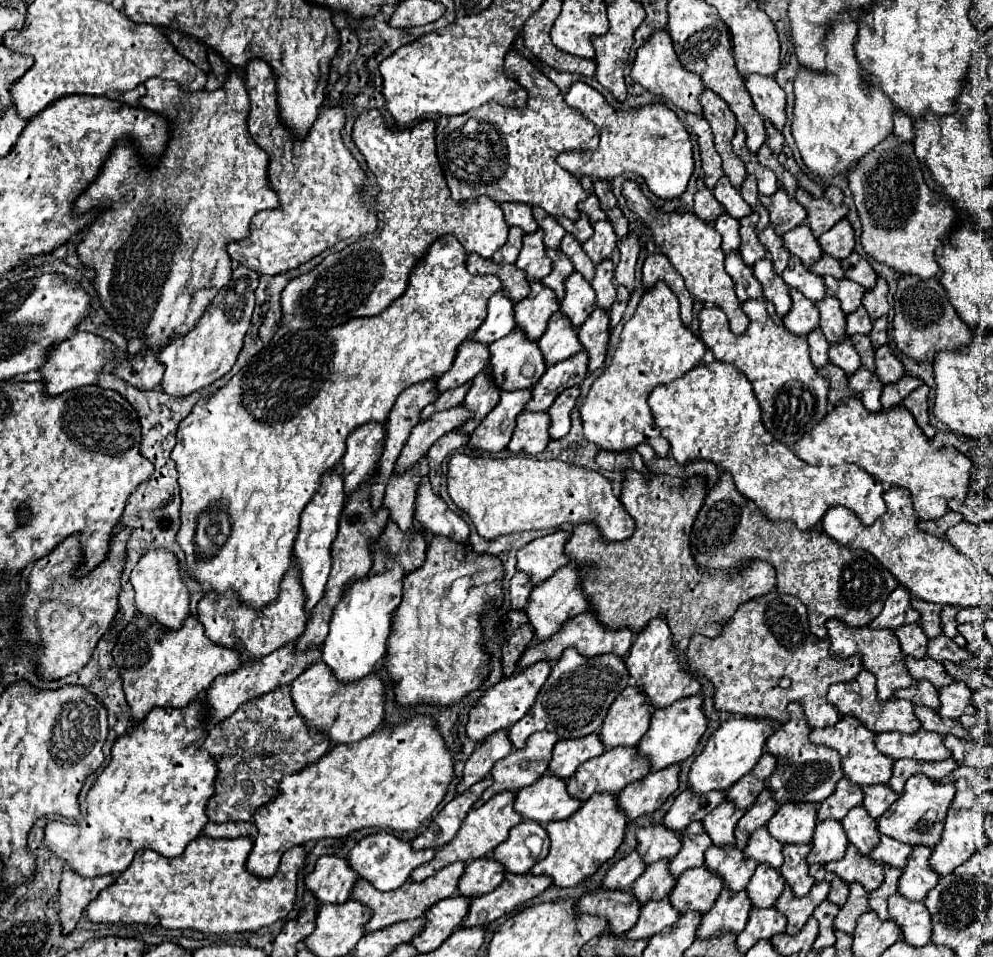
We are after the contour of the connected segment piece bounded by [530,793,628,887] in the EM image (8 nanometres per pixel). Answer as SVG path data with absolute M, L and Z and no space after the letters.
M594 793L594 797L590 797L590 801L586 801L572 817L546 825L552 841L550 853L546 859L538 861L530 873L552 877L556 887L574 887L582 879L596 873L596 869L616 853L616 849L624 841L626 823L626 815L622 813L622 809L618 809L618 797Z

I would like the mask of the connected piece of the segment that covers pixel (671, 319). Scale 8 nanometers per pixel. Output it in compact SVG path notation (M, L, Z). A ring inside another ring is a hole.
M656 283L640 299L634 315L624 325L618 349L612 363L594 381L590 393L580 409L584 423L584 437L608 451L634 449L646 441L646 427L652 425L648 409L648 395L656 385L670 383L682 375L680 369L690 371L704 357L706 345L688 329L680 319L678 297L666 283Z

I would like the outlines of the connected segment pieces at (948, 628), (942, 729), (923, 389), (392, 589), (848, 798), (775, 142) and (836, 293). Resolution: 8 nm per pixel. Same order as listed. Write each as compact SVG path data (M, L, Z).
M944 605L942 607L942 613L940 613L940 617L942 617L942 631L950 637L950 639L954 639L960 647L966 647L966 639L956 631L956 613L958 613L958 609L954 607L954 605Z
M916 707L916 717L920 719L922 727L926 731L936 731L940 735L956 735L956 737L962 737L962 739L968 739L970 733L962 727L960 721L950 721L950 719L944 719L944 717L938 717L938 711L934 709L926 709L926 707Z
M920 385L914 393L910 393L910 397L906 397L906 401L902 401L902 405L914 415L924 435L932 439L936 429L930 425L930 419L928 419L928 385Z
M388 557L386 573L366 575L352 581L344 589L344 597L336 605L330 619L330 633L322 645L322 659L340 681L350 683L366 677L386 655L386 641L390 637L394 609L398 609L402 601L402 579L404 569L392 557Z
M842 777L836 785L836 791L822 801L820 809L818 809L818 821L824 819L844 819L848 815L848 811L856 805L862 803L862 787L854 785L852 781L846 781L846 777Z
M766 121L766 133L768 133L768 145L770 145L770 149L772 149L774 153L780 153L782 147L784 147L784 137L782 137L782 133L780 133L770 121Z
M824 275L824 281L826 281L826 293L830 297L836 297L840 299L842 303L842 311L848 315L852 311L856 311L862 303L862 297L866 293L866 289L862 289L862 285L858 285L856 281L850 281L850 279L836 279L836 277L830 277L830 275Z

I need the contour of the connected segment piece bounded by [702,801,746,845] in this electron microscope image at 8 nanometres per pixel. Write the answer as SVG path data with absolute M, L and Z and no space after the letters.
M722 801L714 811L708 813L708 817L702 819L714 845L734 845L734 829L744 813L746 811L734 809L734 805L728 801Z

